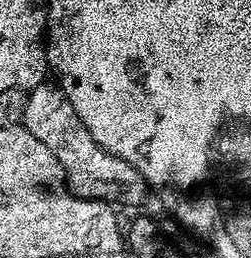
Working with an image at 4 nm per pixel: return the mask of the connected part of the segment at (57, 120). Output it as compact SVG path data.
M42 83L28 90L27 94L22 115L24 127L39 139L39 143L47 143L47 151L59 159L66 182L78 197L112 203L117 207L144 203L147 186L143 175L139 175L131 163L103 151L103 147L91 139L91 131L83 127L79 115L75 115L75 107L71 107L71 99L67 99L60 87Z

